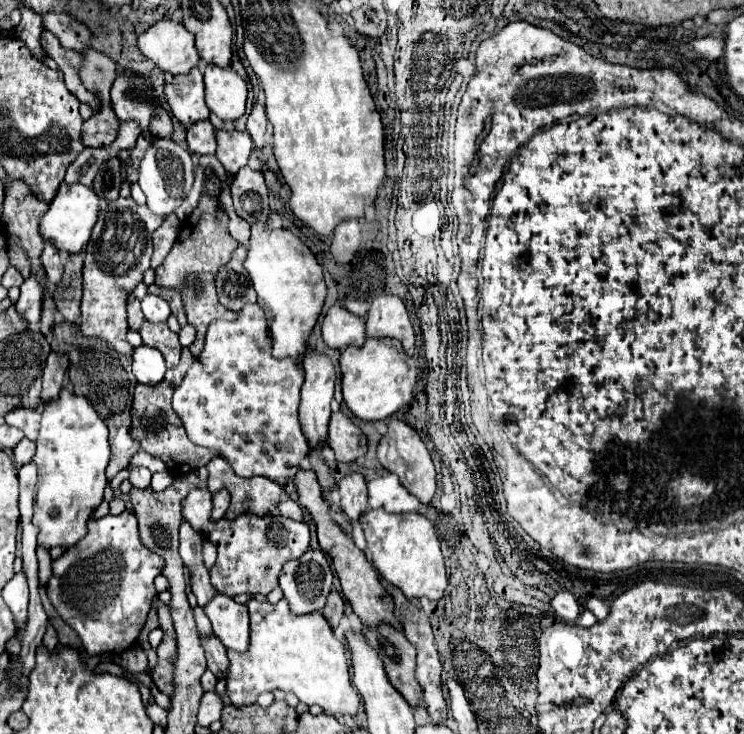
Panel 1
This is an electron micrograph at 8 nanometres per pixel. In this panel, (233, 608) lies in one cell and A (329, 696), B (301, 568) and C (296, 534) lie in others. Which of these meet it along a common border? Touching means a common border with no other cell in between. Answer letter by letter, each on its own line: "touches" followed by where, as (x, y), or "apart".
A: touches (248, 635)
B: apart
C: touches (224, 594)

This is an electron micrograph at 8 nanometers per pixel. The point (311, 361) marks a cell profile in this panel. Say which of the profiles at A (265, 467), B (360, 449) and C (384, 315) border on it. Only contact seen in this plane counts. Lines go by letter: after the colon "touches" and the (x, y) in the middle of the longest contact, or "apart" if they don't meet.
A: touches (298, 408)
B: touches (327, 428)
C: apart

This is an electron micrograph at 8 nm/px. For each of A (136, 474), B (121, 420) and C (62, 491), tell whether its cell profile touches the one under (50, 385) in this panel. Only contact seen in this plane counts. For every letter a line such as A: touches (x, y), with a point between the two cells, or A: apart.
A: apart
B: touches (65, 357)
C: touches (54, 399)

